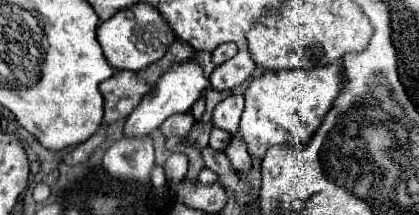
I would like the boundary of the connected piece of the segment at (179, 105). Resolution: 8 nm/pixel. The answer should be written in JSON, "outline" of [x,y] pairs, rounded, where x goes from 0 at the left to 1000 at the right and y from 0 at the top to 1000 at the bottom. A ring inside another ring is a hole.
{"outline":[[[453,279],[439,288],[430,307],[406,316],[368,400],[368,419],[334,474],[334,493],[305,540],[301,577],[296,577],[296,633],[301,642],[348,642],[358,633],[368,605],[382,595],[382,577],[406,549],[411,530],[444,530],[458,521],[458,493],[473,474],[473,456],[482,447],[482,419],[496,409],[496,372],[482,344],[482,316]]]}

